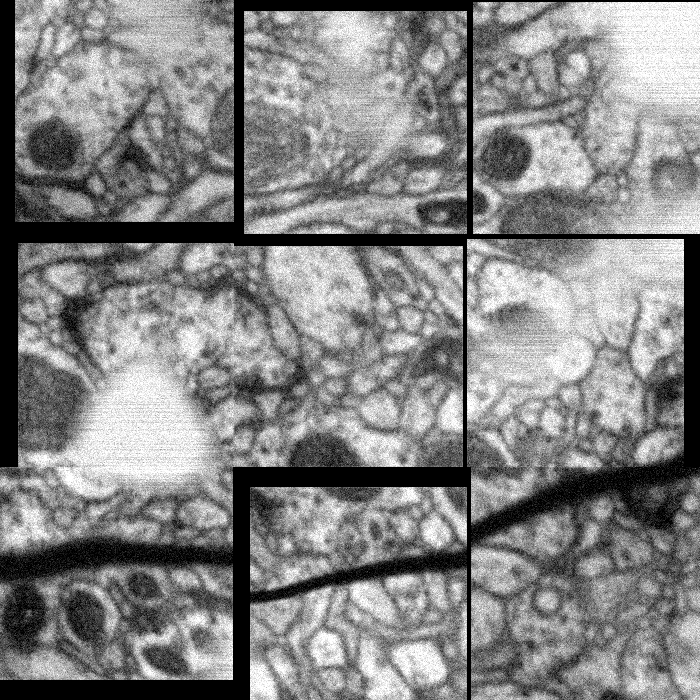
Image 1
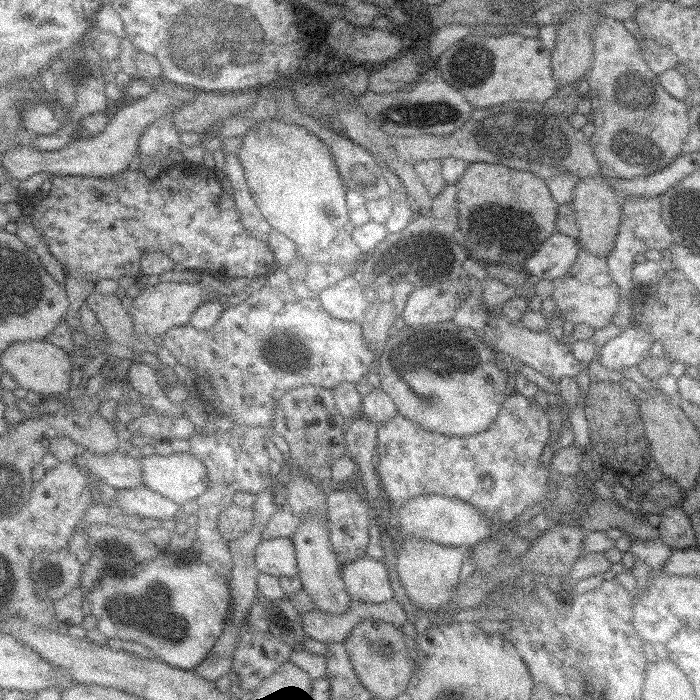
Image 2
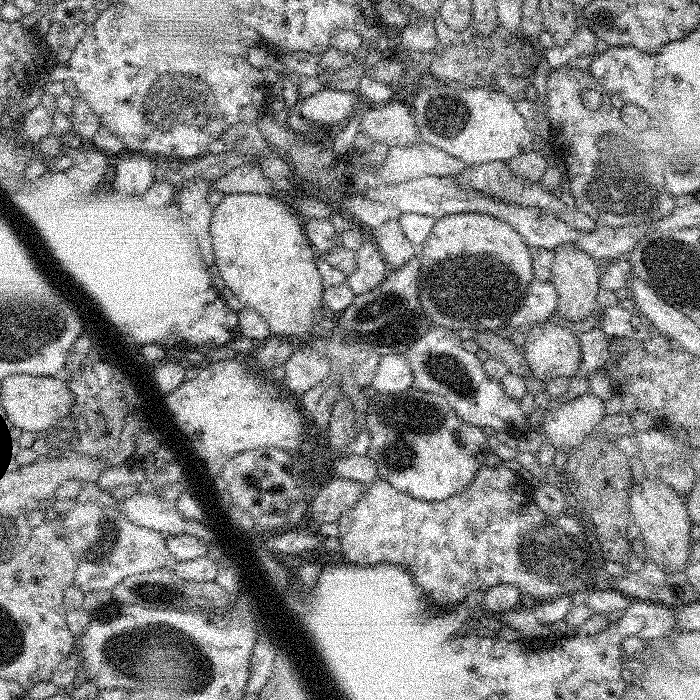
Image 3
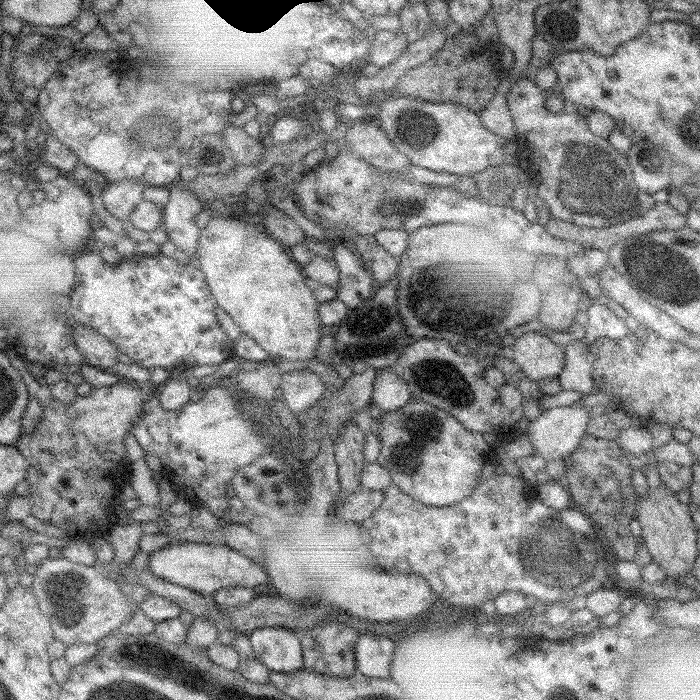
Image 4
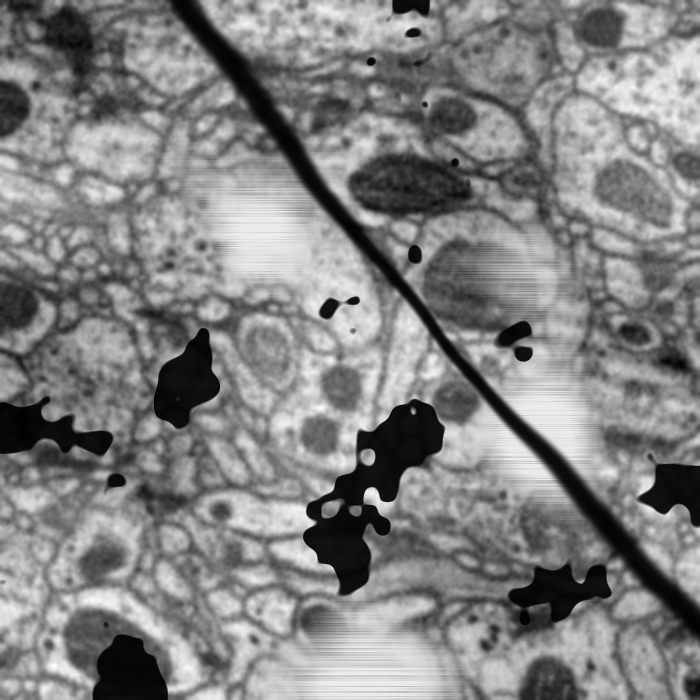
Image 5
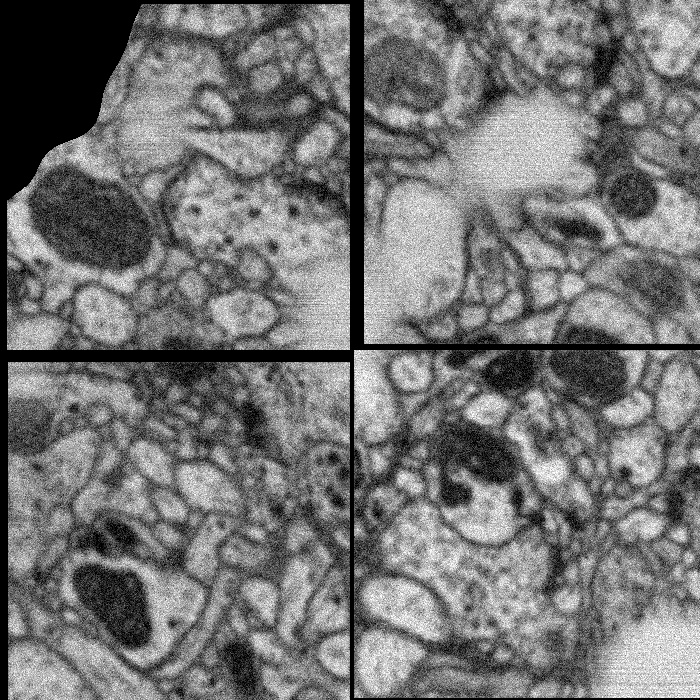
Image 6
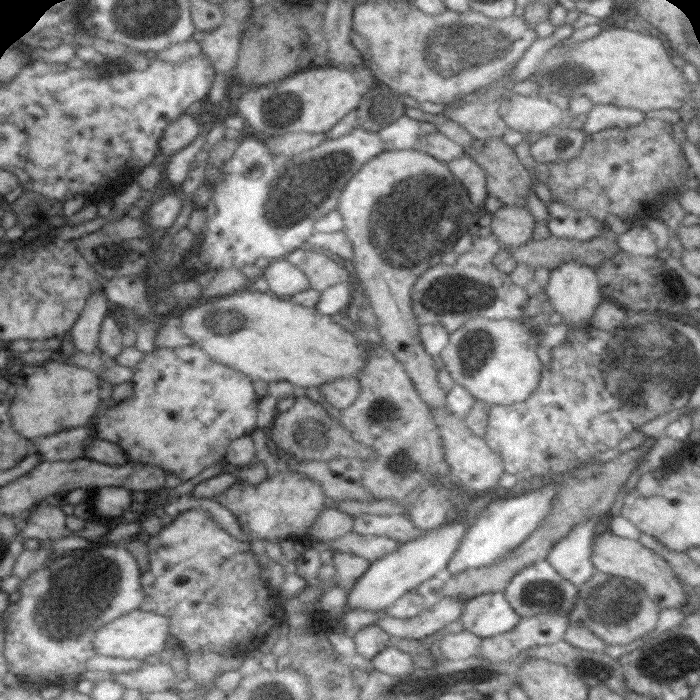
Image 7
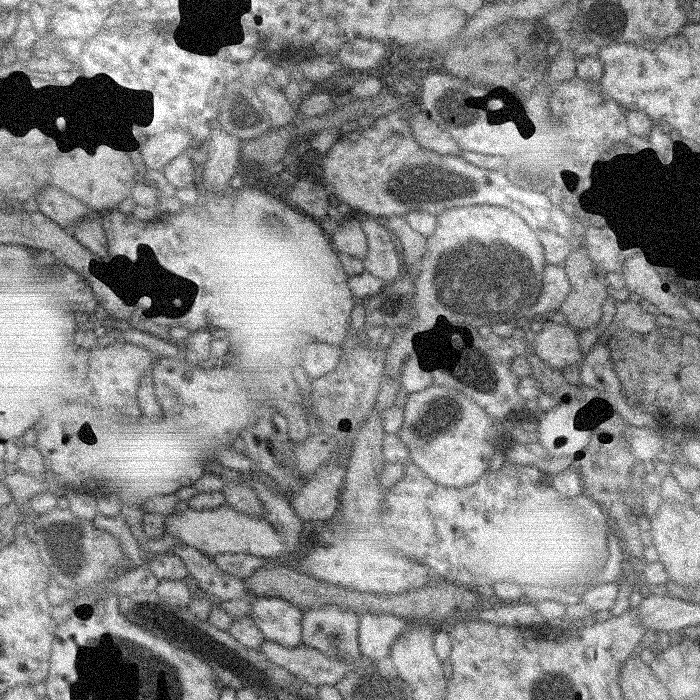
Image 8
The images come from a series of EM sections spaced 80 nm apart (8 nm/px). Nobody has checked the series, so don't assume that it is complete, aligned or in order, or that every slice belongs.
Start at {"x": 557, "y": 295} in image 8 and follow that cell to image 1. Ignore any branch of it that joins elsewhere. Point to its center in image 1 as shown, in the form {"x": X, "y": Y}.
{"x": 572, "y": 358}

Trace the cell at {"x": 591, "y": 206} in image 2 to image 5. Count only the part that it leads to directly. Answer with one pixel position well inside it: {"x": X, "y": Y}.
{"x": 568, "y": 322}

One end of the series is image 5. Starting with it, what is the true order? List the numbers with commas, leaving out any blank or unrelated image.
5, 7, 8, 4, 3, 6, 2, 1

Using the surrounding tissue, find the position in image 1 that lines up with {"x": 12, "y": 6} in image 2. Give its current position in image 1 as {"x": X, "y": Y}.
{"x": 55, "y": 93}

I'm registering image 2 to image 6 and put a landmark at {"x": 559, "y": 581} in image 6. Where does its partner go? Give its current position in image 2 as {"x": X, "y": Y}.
{"x": 559, "y": 440}

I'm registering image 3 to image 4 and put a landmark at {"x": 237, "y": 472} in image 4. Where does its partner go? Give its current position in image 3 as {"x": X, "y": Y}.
{"x": 225, "y": 455}

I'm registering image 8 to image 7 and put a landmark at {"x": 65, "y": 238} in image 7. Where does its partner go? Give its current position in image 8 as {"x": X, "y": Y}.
{"x": 211, "y": 61}

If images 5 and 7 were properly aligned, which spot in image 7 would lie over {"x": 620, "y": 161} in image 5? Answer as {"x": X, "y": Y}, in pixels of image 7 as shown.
{"x": 435, "y": 32}

